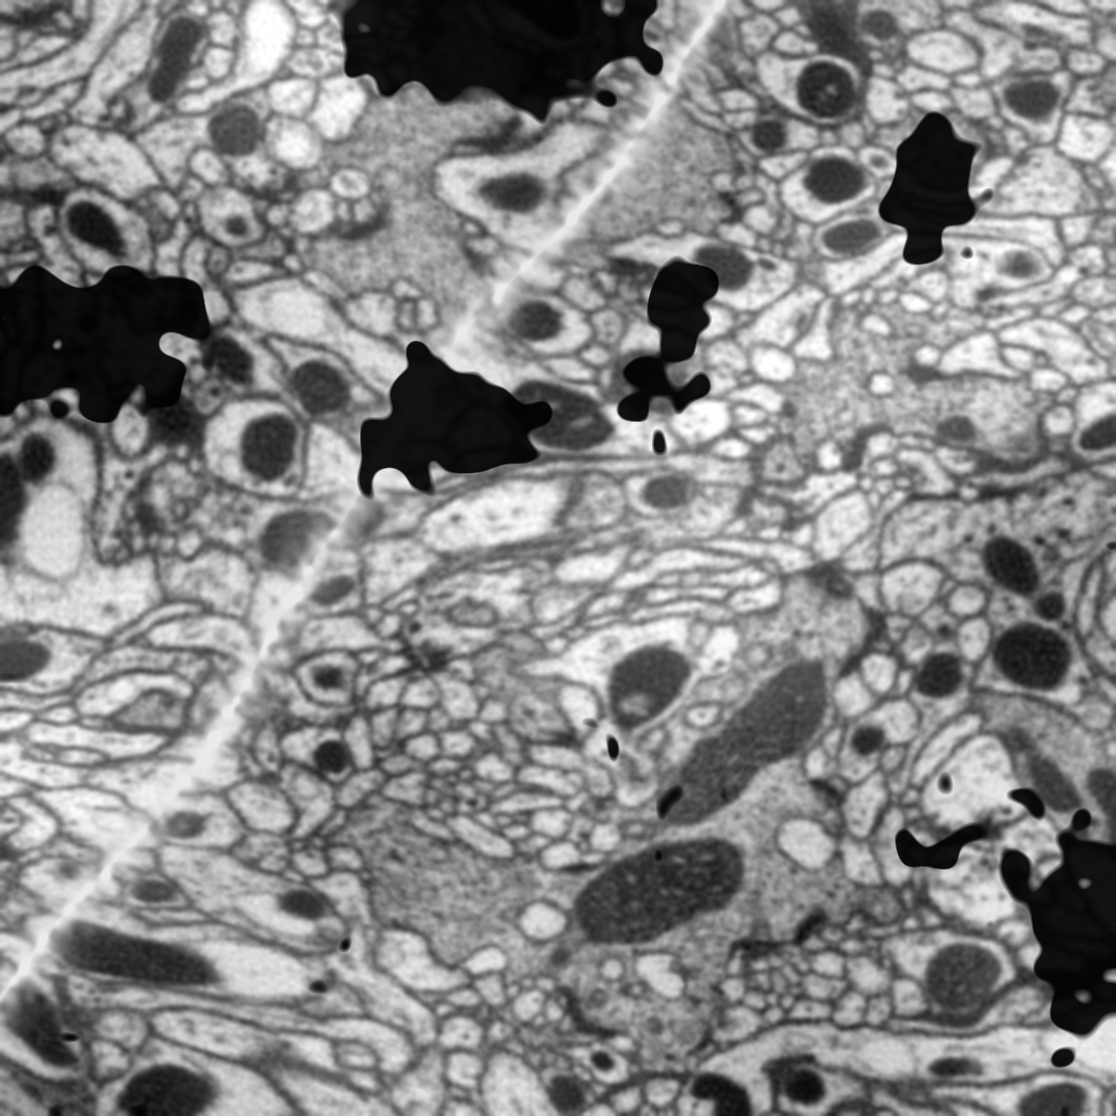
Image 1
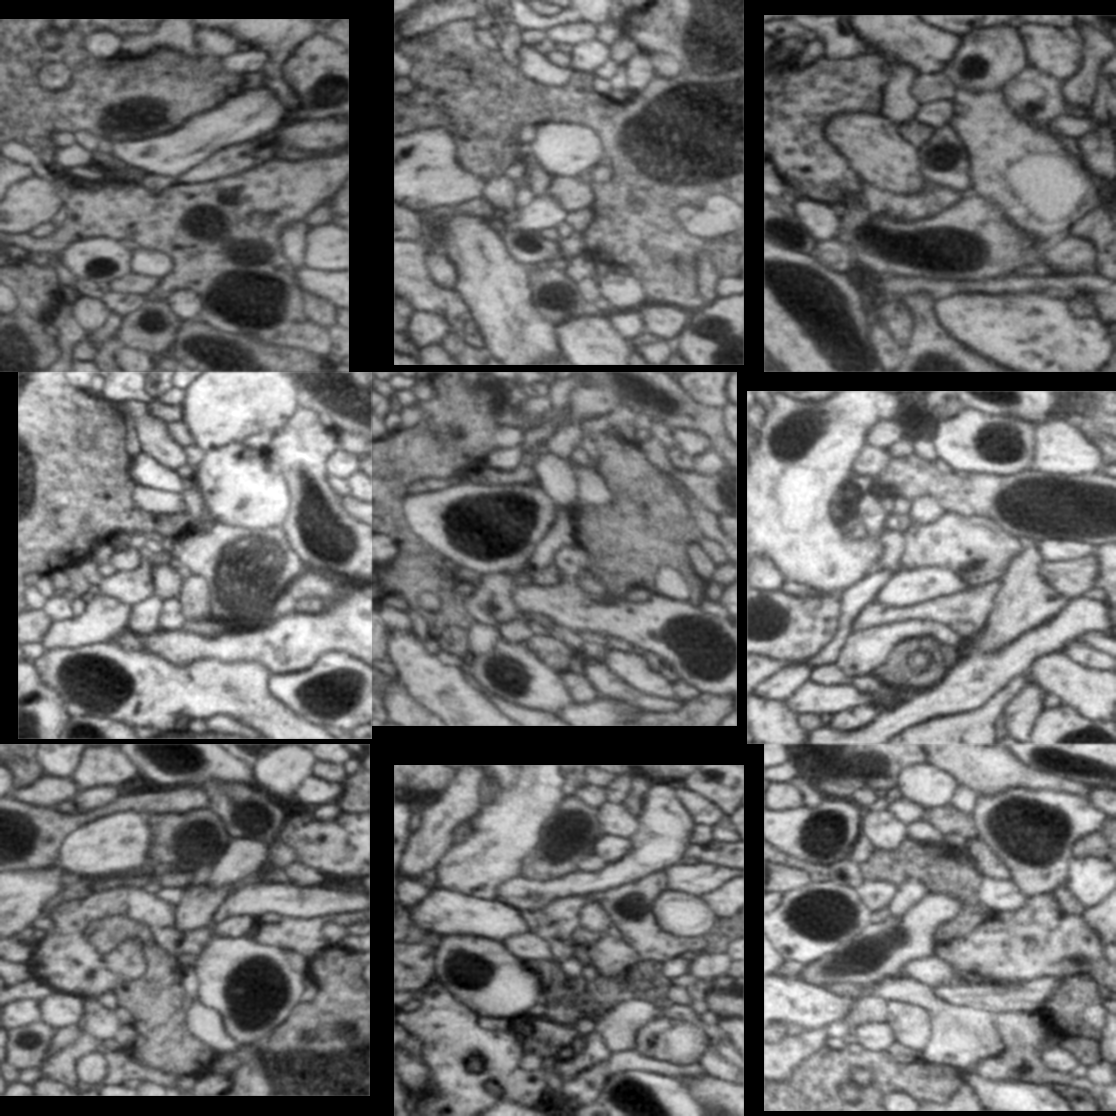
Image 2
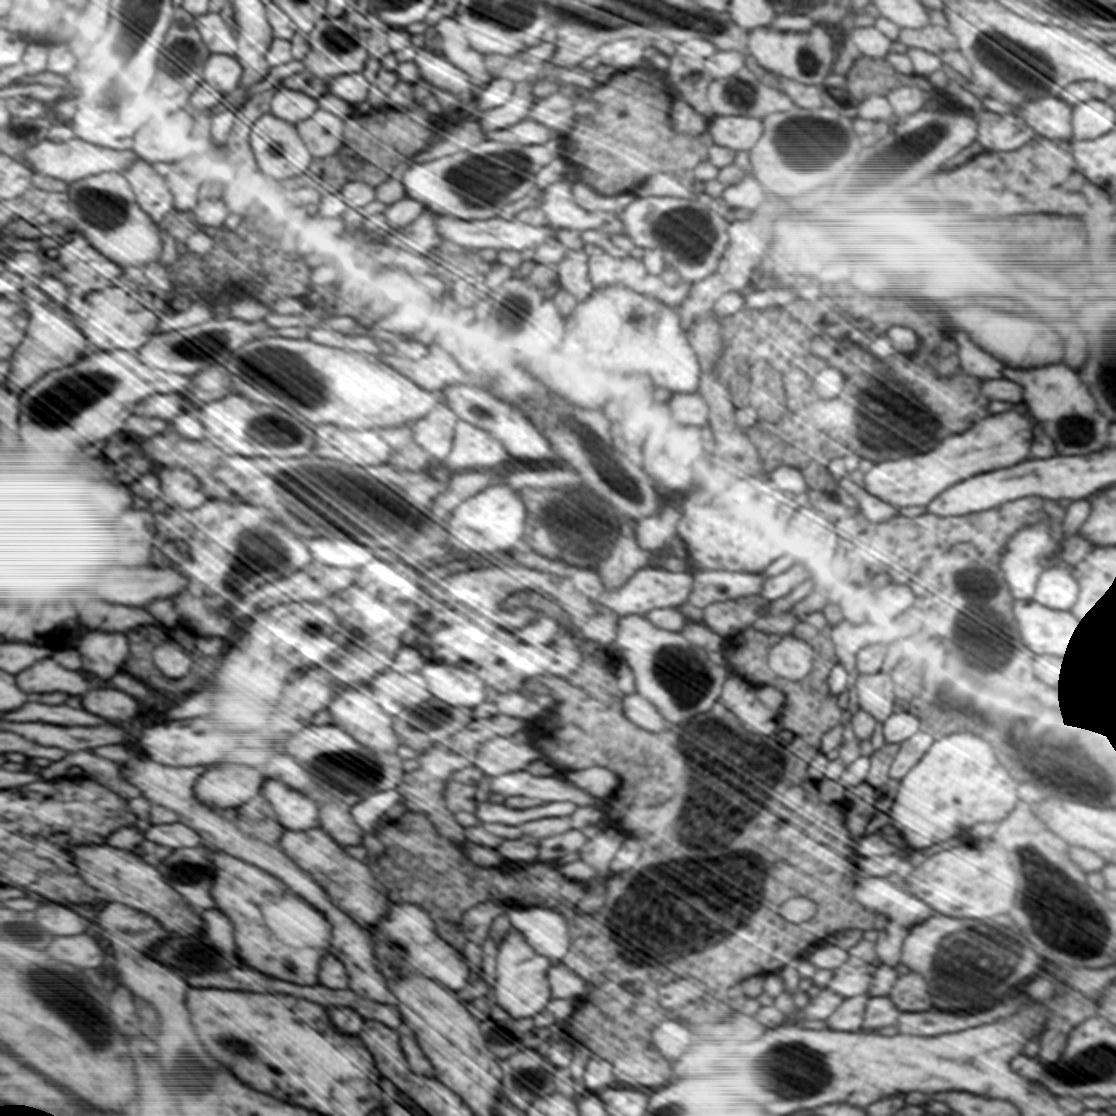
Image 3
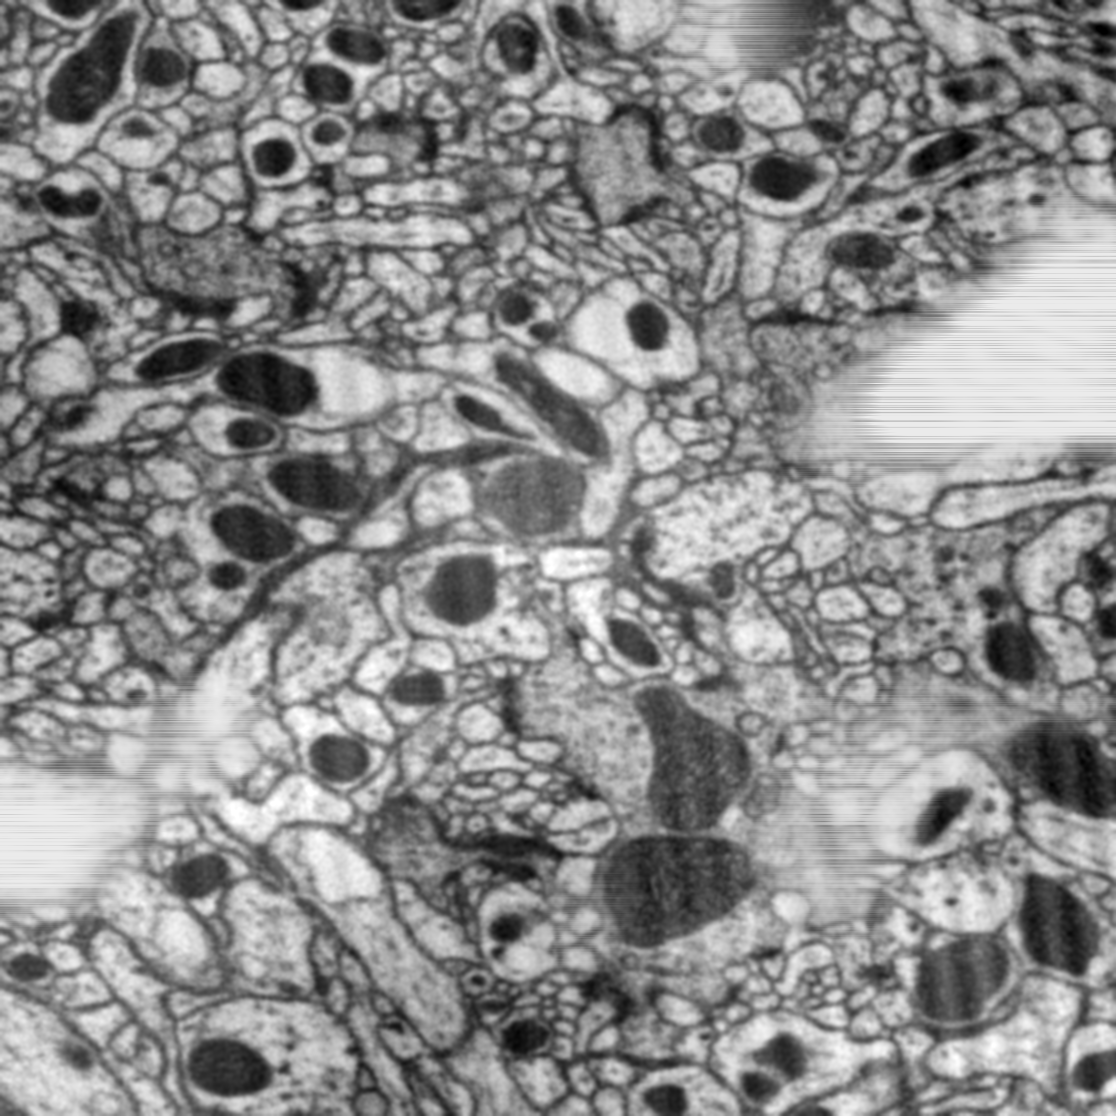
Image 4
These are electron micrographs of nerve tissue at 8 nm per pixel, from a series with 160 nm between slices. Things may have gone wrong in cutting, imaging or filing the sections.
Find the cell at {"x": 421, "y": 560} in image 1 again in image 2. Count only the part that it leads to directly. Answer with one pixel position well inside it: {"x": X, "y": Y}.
{"x": 19, "y": 897}

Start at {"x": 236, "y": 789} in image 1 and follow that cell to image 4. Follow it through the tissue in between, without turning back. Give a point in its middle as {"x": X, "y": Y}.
{"x": 297, "y": 799}

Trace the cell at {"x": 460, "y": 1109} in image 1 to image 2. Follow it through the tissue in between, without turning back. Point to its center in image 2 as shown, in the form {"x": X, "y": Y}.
{"x": 426, "y": 329}

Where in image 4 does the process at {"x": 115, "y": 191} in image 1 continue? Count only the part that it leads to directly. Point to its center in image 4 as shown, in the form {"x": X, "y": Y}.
{"x": 19, "y": 162}

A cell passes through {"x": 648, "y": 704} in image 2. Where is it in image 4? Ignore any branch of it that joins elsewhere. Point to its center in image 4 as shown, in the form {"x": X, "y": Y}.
{"x": 542, "y": 259}

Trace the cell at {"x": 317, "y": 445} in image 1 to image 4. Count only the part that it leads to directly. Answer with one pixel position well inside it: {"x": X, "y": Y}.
{"x": 335, "y": 443}

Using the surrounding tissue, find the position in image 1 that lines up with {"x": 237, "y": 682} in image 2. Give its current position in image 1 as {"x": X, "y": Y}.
{"x": 944, "y": 1088}

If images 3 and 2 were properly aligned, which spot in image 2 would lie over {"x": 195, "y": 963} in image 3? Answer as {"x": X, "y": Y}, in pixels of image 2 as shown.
{"x": 954, "y": 260}

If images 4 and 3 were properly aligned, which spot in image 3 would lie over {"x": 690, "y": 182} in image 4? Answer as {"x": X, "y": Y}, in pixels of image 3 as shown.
{"x": 699, "y": 146}

